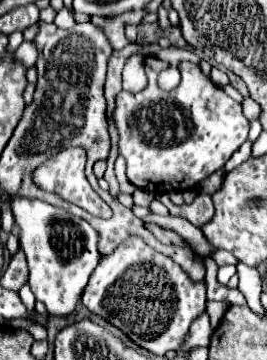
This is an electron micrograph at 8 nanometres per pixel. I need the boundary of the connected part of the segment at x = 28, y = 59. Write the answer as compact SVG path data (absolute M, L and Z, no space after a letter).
M24 41L18 49L16 49L16 61L24 63L26 67L32 67L36 63L36 57L38 57L38 51L36 51L36 43L34 41Z

